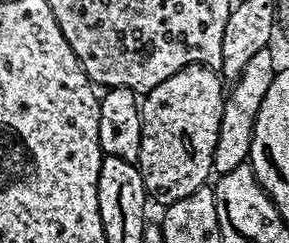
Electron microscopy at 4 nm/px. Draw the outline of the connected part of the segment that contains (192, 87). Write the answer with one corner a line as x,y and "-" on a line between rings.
186,65
142,98
141,151
137,164
152,202
160,201
163,207
172,205
212,180
224,100
225,82
207,65

